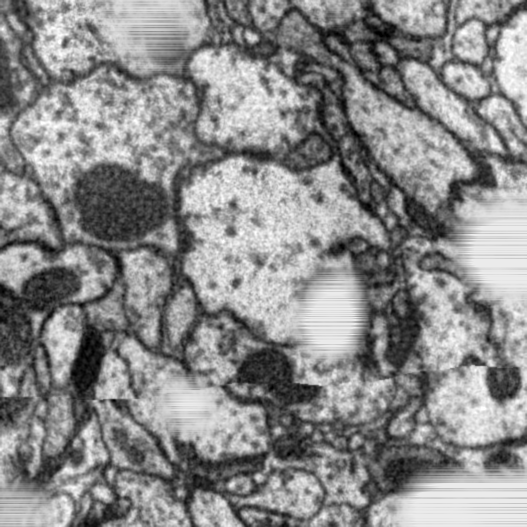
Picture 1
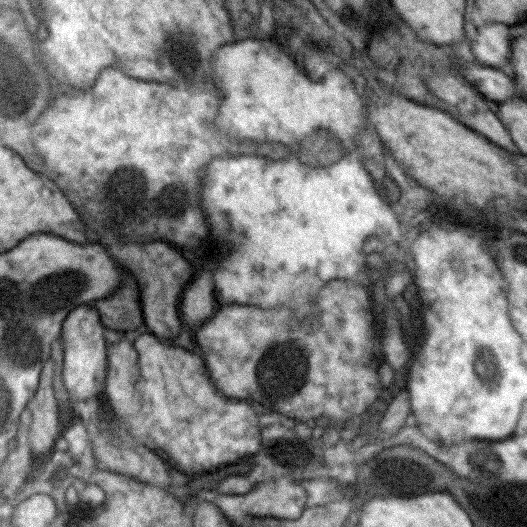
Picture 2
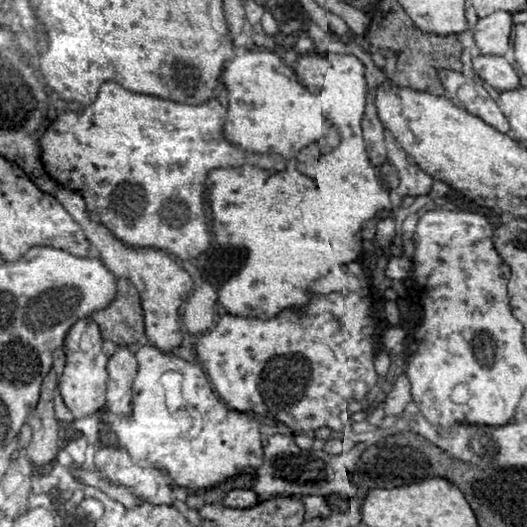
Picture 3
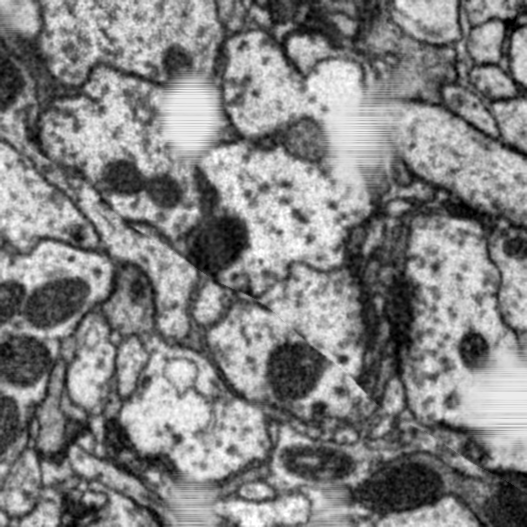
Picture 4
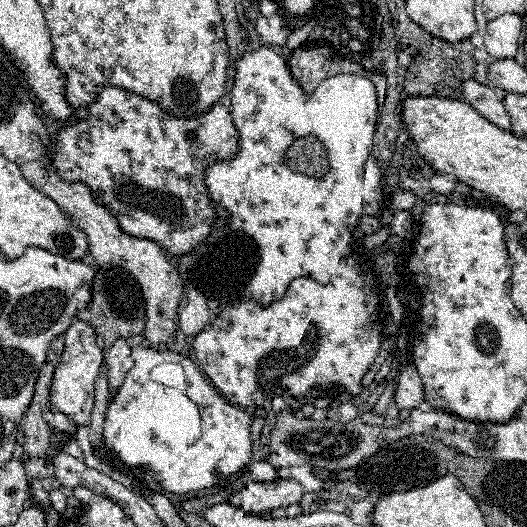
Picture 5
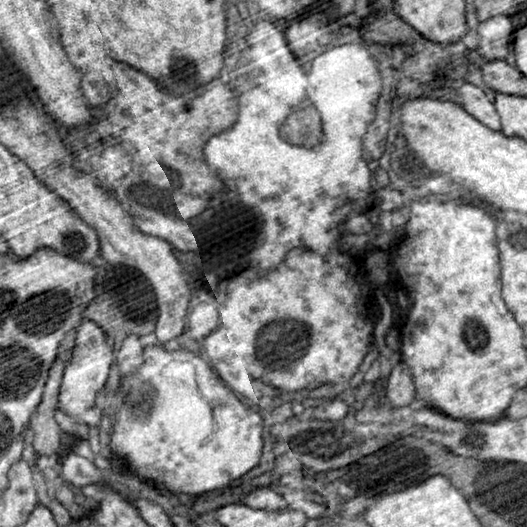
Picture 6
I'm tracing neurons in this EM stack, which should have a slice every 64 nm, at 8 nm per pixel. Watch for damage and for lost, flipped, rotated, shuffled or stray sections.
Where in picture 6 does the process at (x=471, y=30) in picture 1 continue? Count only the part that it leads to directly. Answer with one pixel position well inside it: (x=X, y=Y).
(x=493, y=43)

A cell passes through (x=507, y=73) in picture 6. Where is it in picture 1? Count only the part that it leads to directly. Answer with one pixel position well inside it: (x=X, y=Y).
(x=464, y=78)

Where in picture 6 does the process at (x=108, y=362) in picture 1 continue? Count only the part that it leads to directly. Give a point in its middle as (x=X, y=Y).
(x=132, y=355)

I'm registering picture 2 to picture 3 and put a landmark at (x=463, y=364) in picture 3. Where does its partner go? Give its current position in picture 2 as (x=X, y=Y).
(x=463, y=377)

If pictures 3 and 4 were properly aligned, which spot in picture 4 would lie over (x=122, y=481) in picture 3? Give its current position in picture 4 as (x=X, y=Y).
(x=131, y=474)

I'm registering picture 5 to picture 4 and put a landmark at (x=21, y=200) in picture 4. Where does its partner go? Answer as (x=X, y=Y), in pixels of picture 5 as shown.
(x=8, y=207)

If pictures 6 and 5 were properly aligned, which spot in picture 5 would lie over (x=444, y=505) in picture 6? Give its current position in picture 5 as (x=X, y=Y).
(x=455, y=505)

